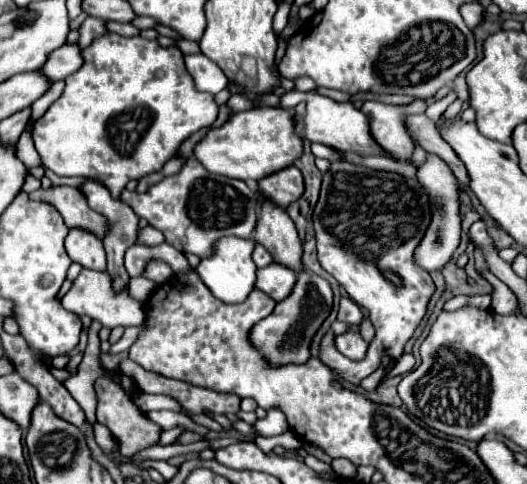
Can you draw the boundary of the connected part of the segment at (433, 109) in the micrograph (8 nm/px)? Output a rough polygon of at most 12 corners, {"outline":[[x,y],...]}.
{"outline":[[455,89],[447,96],[429,105],[425,114],[439,123],[441,115],[456,99]]}

